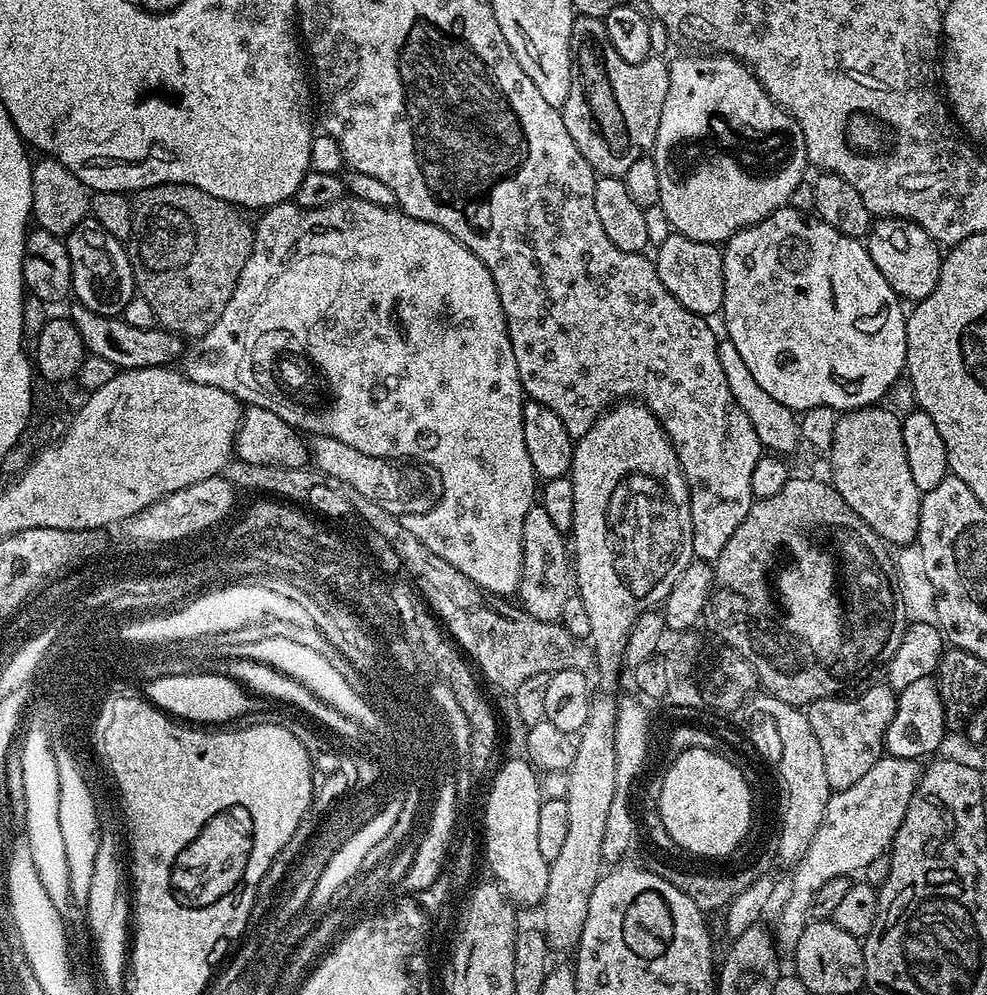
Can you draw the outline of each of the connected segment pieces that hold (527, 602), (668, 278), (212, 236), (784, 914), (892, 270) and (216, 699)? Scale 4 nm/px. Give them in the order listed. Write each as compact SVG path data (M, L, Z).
M533 506L524 523L524 575L518 589L519 603L525 612L542 622L559 621L566 607L566 598L574 594L574 564L565 533L554 526L550 514L539 506Z
M668 234L668 237L656 248L654 263L662 286L694 314L705 318L719 313L724 307L724 254L715 244L694 242L679 234Z
M155 184L135 193L130 241L132 273L137 293L150 302L159 327L181 338L199 338L222 318L222 310L226 310L226 302L230 302L230 294L238 286L242 266L246 266L252 249L254 228L243 215L247 216L237 205L227 204L222 198L214 198L214 194L206 194L206 190L189 184Z
M883 755L854 786L846 786L833 791L828 797L828 805L822 814L818 834L810 842L810 850L794 865L792 889L776 916L774 939L788 954L795 953L798 938L802 938L804 925L809 923L814 894L822 882L830 882L835 876L851 877L852 872L863 873L864 867L874 858L885 855L892 847L892 839L898 834L898 826L906 818L906 810L916 793L916 783L920 781L921 761L894 758Z
M885 216L868 229L866 247L870 258L874 258L874 266L882 270L882 278L886 278L896 295L905 301L924 300L930 290L938 286L942 248L933 236L922 230L922 226L909 220L899 220L896 216Z
M182 674L178 676L159 677L145 683L145 697L156 708L170 716L190 724L216 726L218 722L234 722L234 714L256 708L254 696L240 684L225 675L216 674Z

